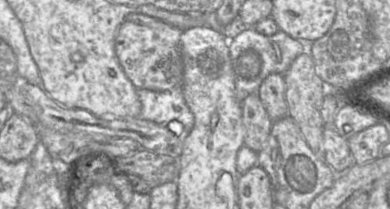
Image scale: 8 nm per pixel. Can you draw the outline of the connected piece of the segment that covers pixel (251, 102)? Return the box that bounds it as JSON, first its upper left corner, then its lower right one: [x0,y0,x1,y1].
[242,93,273,153]

